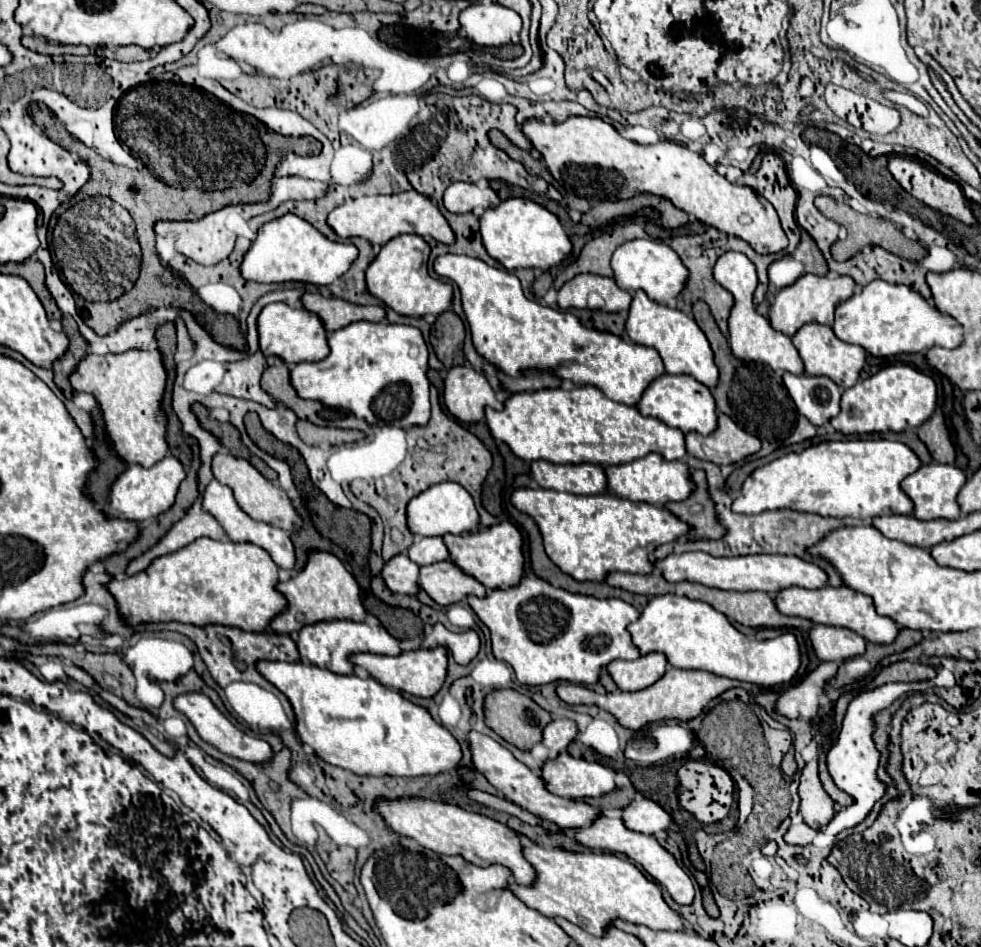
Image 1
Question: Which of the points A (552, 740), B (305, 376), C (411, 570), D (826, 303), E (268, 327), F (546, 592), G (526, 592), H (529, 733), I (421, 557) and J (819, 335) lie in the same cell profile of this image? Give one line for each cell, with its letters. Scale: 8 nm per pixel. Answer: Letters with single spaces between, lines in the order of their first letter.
A
B
C
D
E
F G
H
I
J

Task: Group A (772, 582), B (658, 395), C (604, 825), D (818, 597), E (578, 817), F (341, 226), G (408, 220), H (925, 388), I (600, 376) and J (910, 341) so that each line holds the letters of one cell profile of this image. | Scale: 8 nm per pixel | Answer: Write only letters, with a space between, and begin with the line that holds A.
A
B
C
D
E
F G
H
I
J

